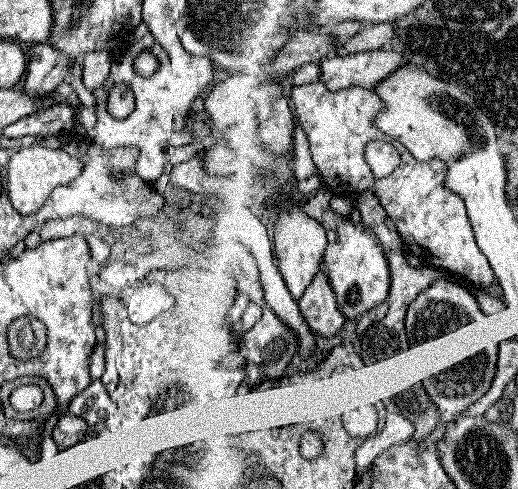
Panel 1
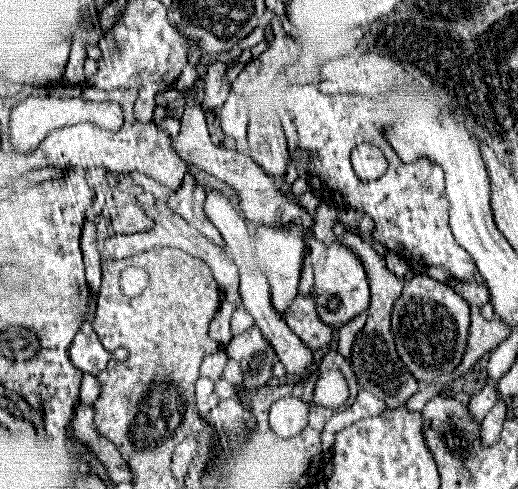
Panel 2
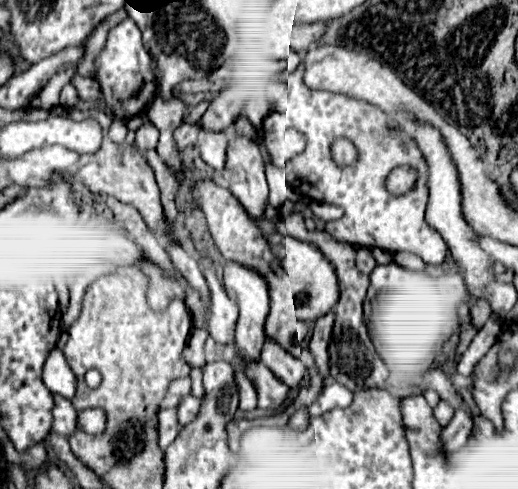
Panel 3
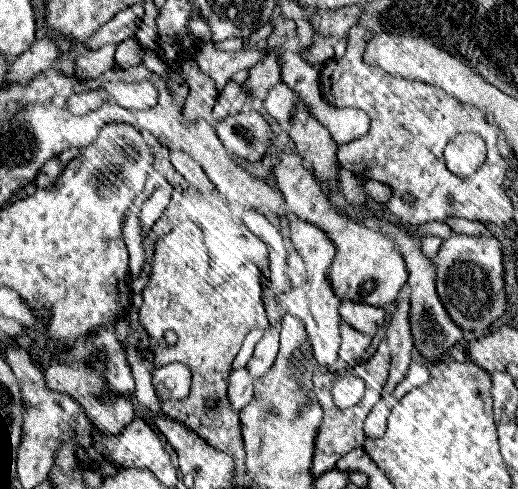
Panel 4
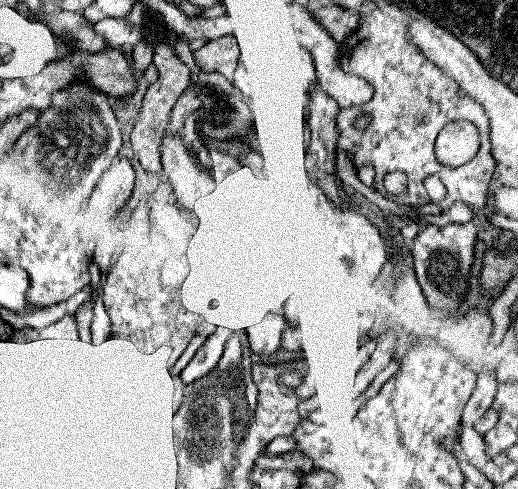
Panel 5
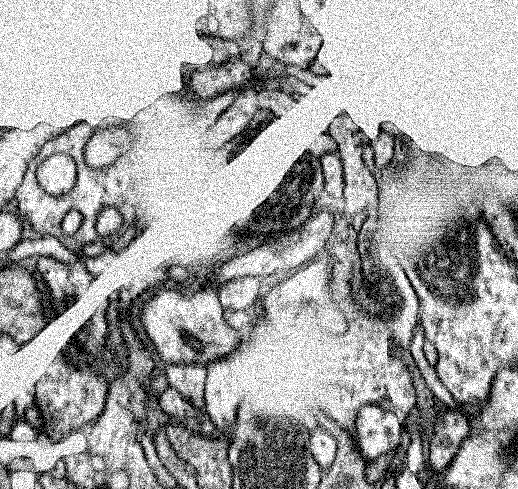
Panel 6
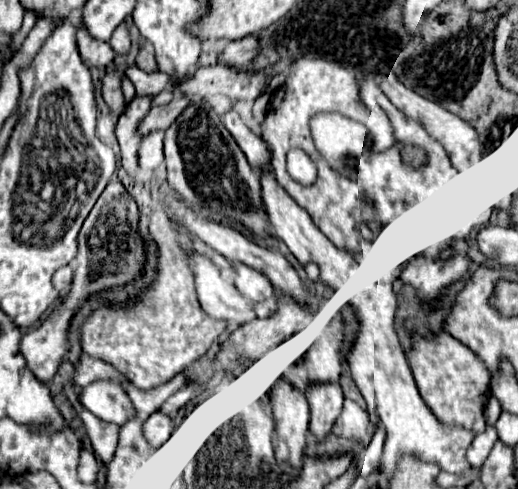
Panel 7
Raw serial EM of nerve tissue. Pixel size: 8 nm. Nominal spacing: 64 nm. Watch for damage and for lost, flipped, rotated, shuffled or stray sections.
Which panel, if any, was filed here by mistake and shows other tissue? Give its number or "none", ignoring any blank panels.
none

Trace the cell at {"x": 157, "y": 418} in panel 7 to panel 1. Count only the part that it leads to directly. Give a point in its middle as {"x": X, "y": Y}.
{"x": 223, "y": 382}

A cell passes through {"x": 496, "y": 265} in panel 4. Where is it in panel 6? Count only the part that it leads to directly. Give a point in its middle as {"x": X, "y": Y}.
{"x": 73, "y": 292}

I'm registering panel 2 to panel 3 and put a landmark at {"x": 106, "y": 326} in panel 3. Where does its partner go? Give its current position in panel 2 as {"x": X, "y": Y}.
{"x": 134, "y": 301}

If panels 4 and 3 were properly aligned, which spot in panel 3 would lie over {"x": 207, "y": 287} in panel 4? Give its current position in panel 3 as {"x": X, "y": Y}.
{"x": 134, "y": 329}

